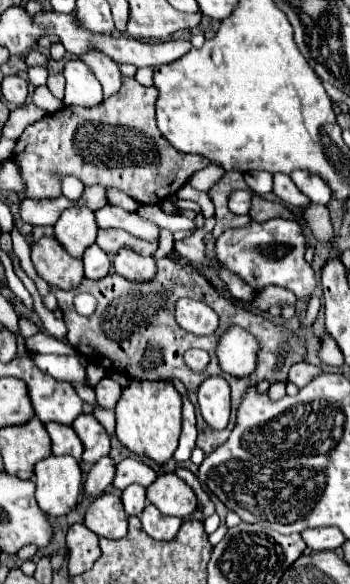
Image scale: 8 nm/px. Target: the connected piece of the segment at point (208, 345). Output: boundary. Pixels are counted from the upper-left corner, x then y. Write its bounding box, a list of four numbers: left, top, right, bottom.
[52,257,304,453]

